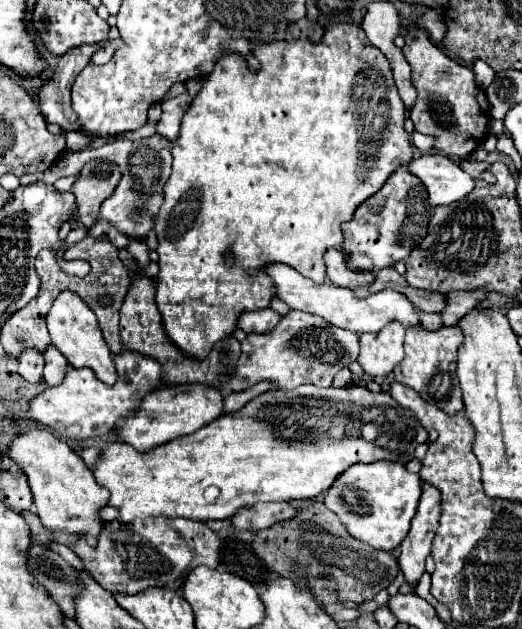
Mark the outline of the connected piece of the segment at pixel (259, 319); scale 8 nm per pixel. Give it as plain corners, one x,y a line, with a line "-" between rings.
263,308
263,310
257,310
257,312
241,312
239,318
237,318
237,328
241,328
245,334
249,332
269,332
269,328
273,328
277,322
279,322
279,314
269,310
269,308

